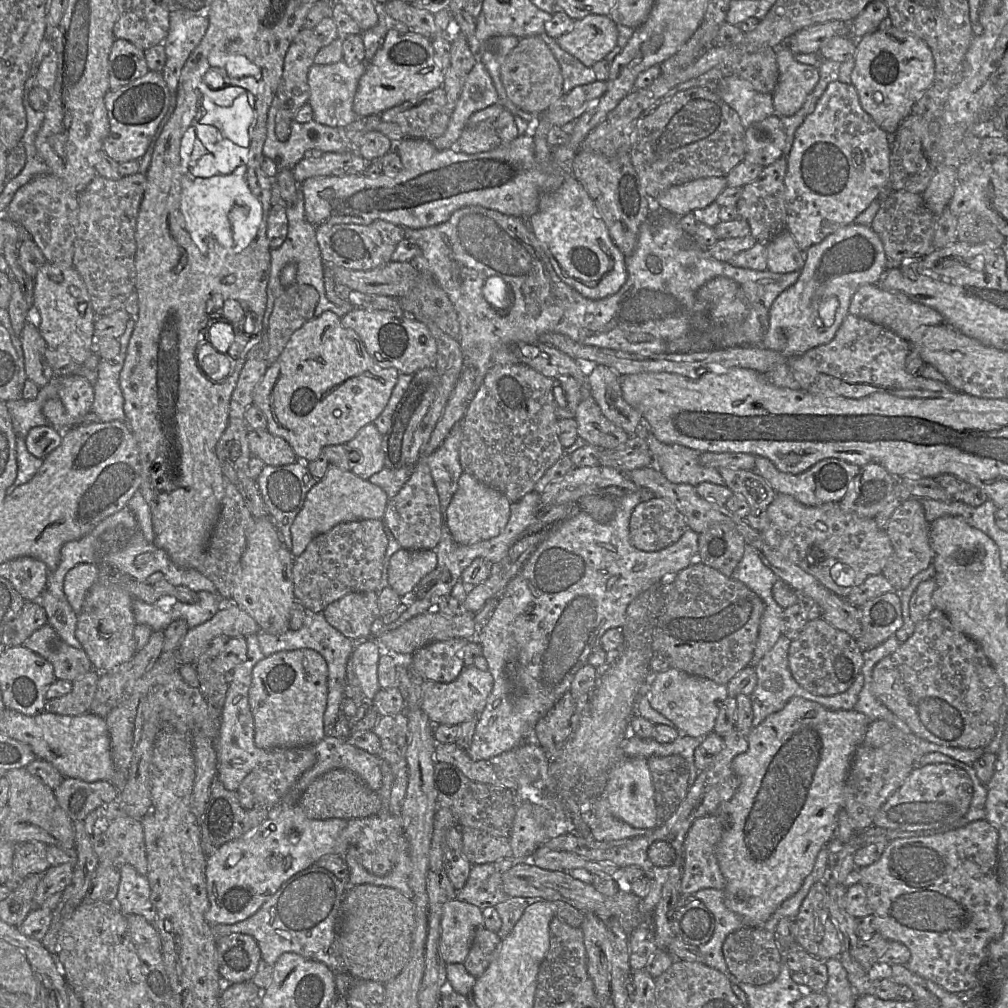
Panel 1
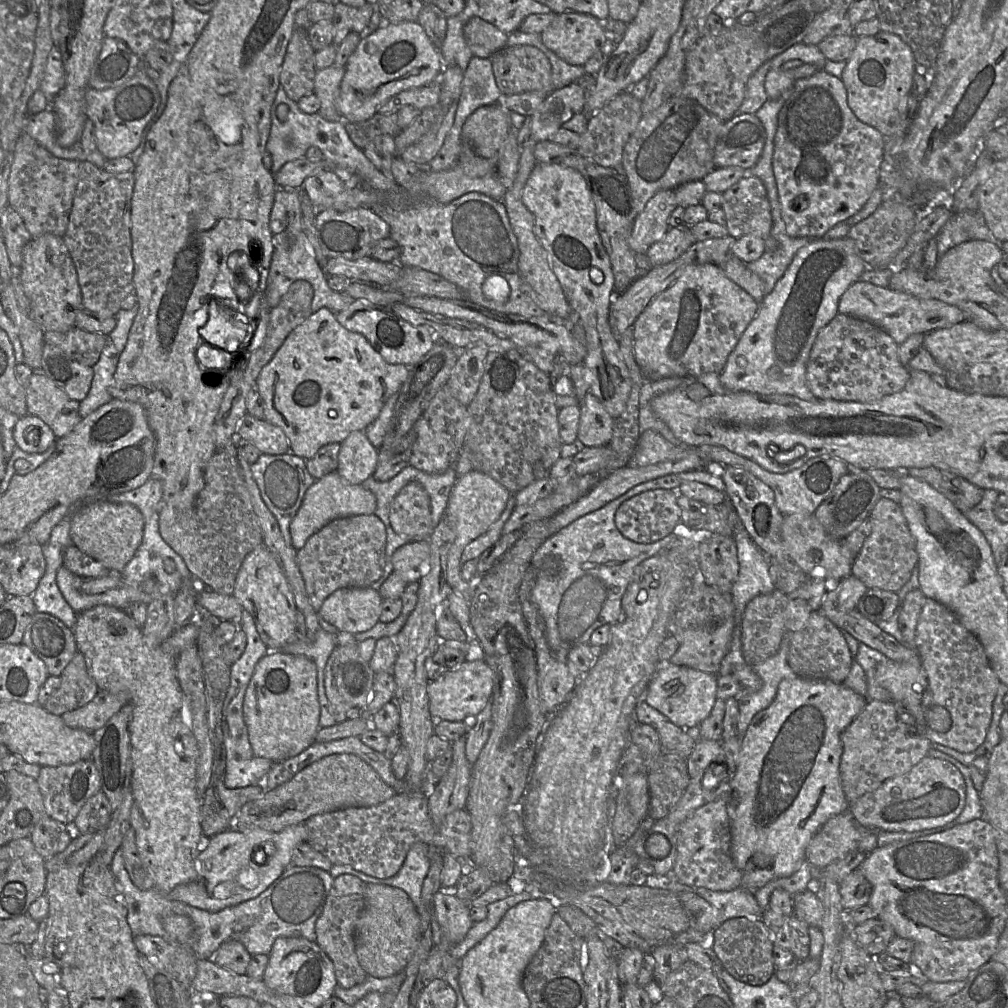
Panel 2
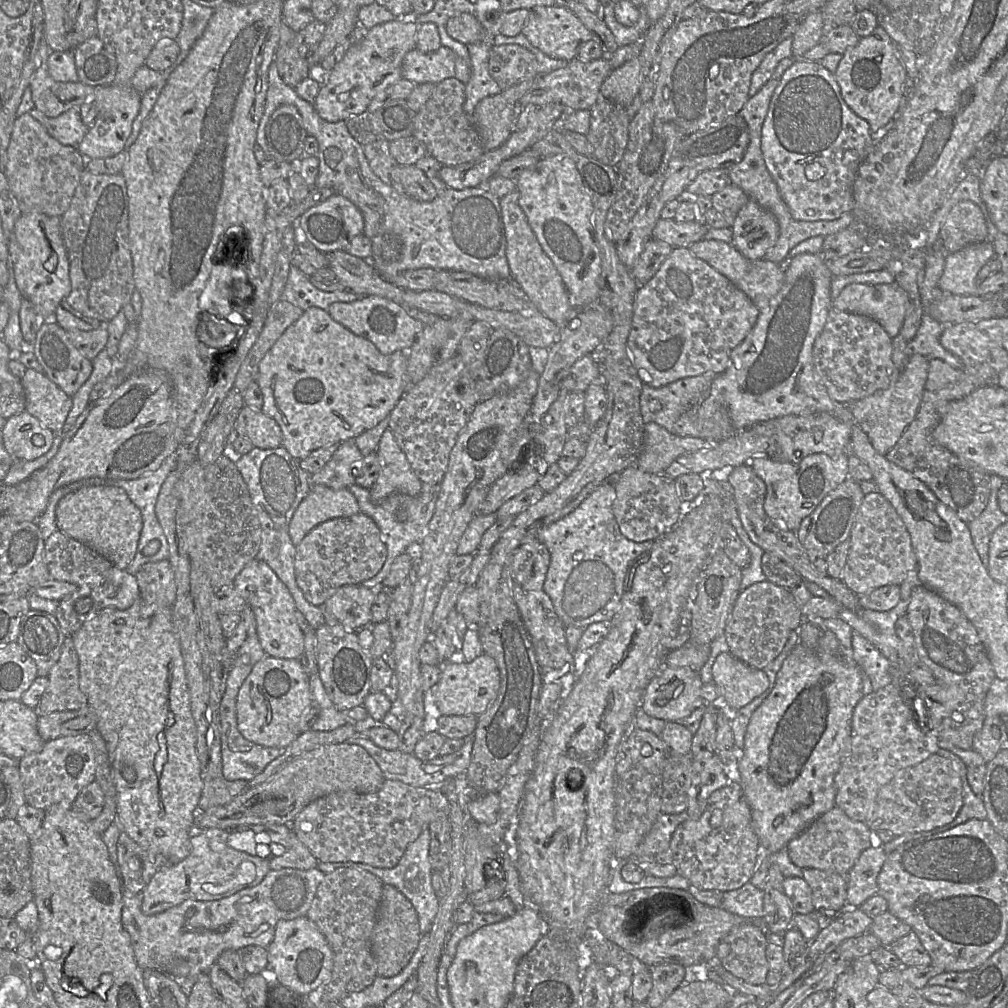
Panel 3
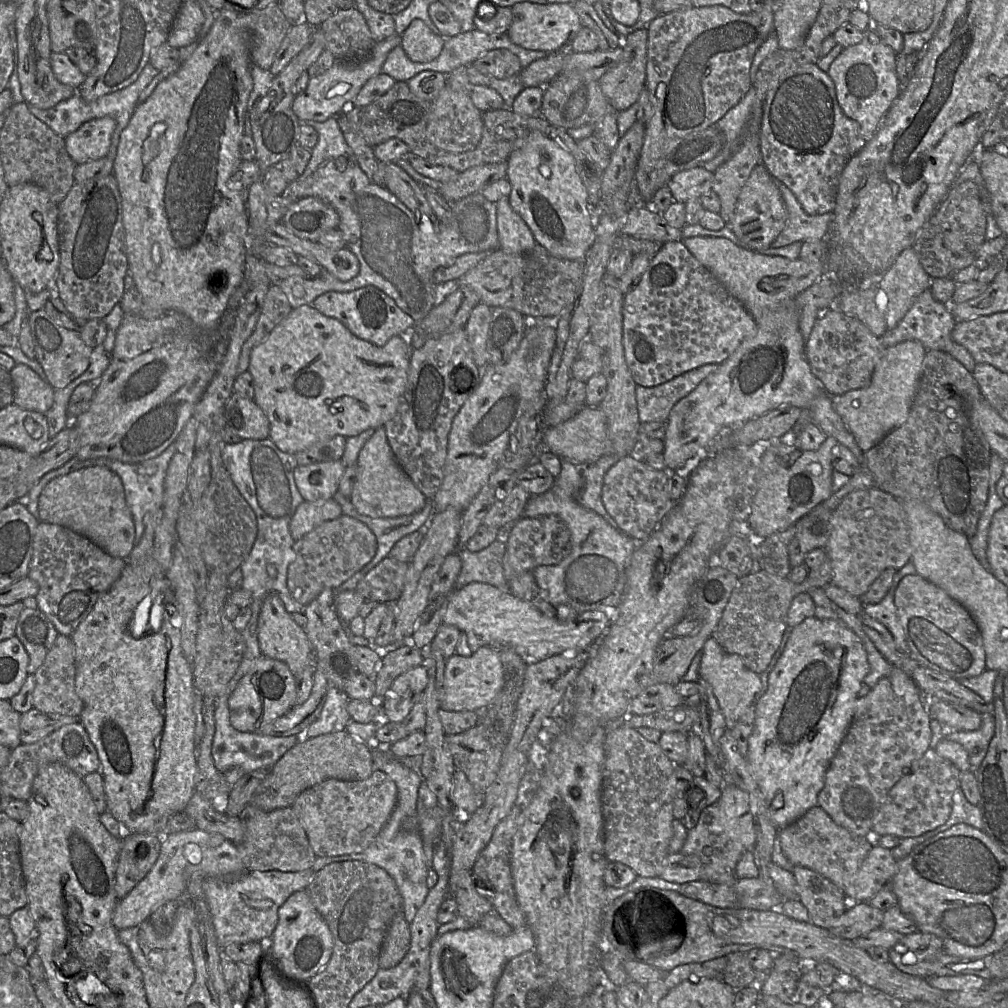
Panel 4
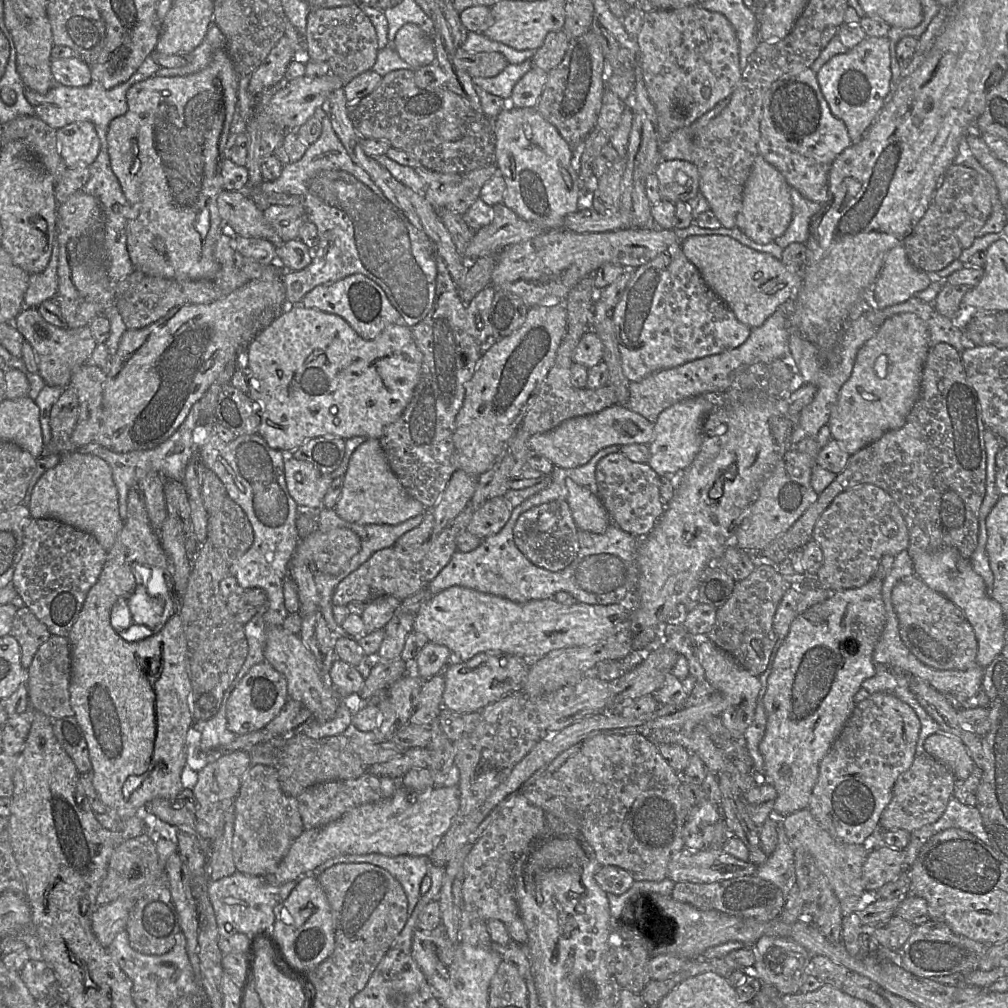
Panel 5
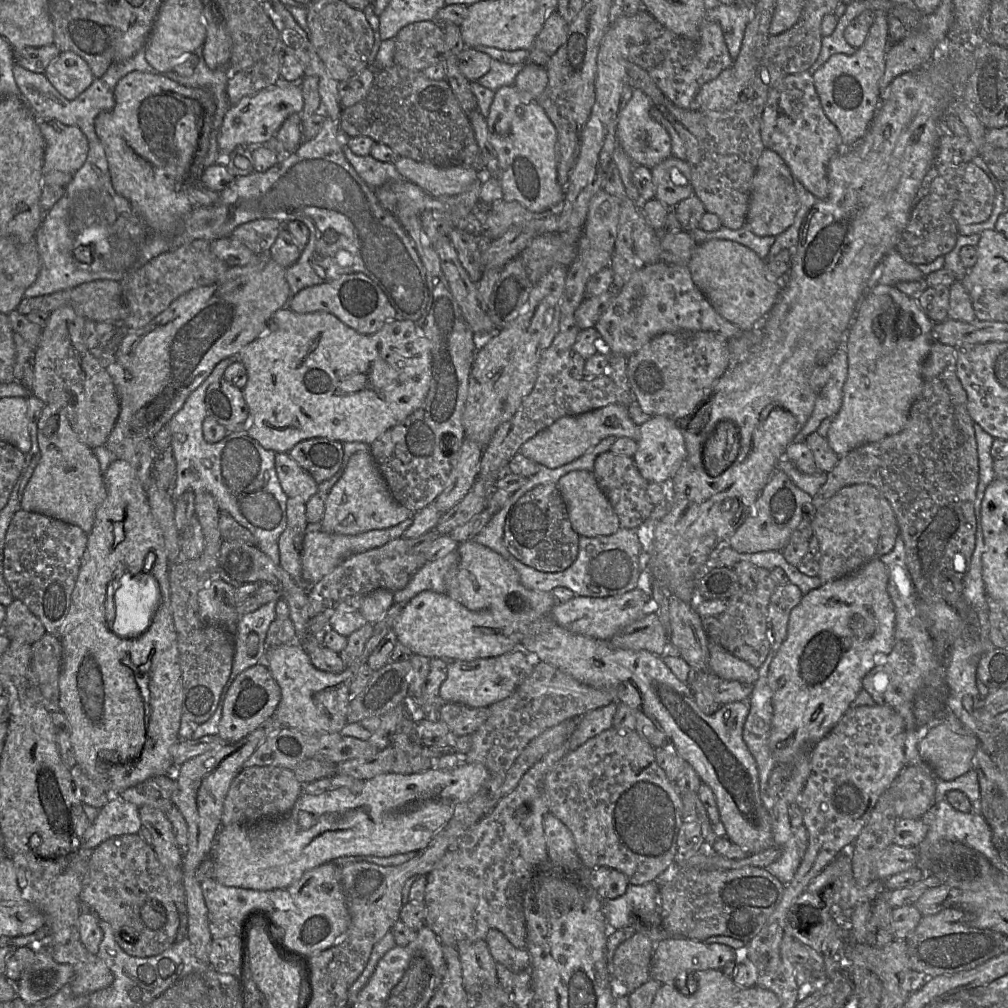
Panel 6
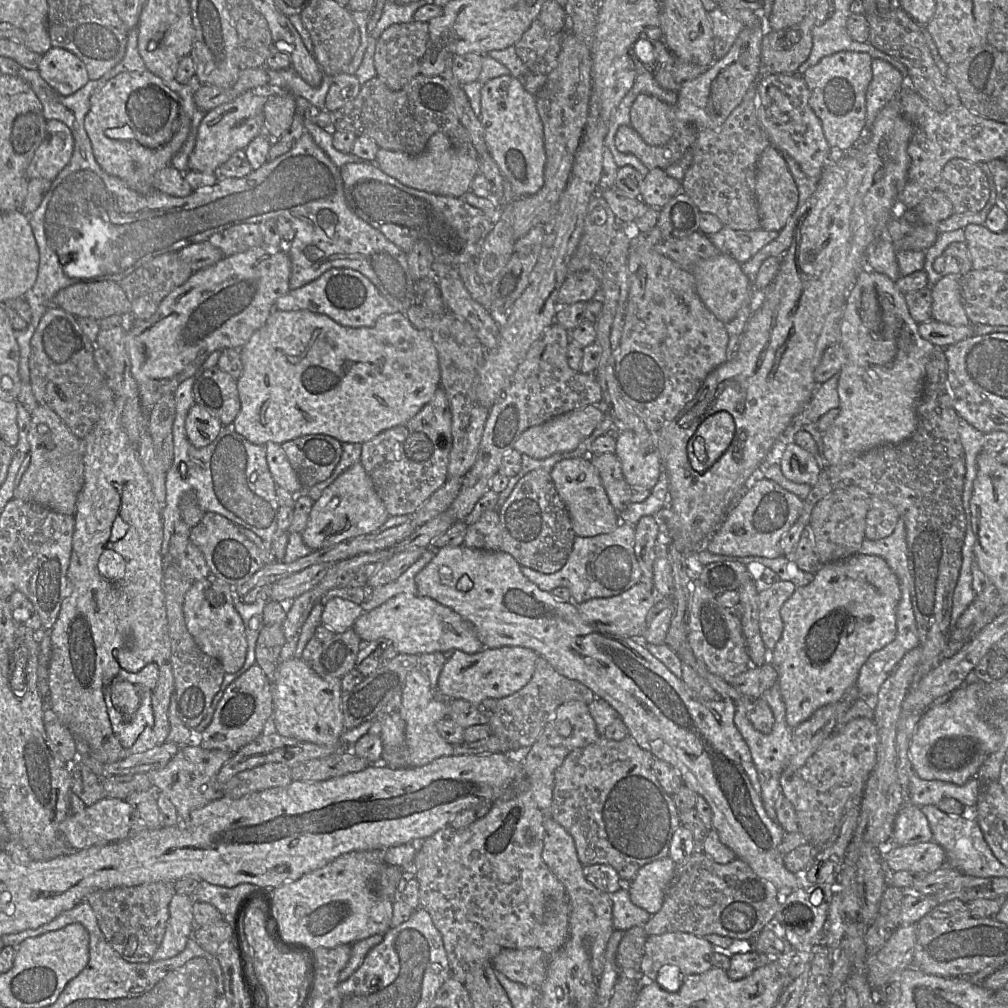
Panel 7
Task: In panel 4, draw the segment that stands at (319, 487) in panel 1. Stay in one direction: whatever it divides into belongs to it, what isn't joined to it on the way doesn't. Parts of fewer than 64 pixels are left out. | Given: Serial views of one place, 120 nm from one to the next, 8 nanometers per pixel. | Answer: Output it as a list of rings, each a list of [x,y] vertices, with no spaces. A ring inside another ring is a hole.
[[[333,498],[304,501],[297,507],[290,521],[290,534],[298,541],[322,523],[340,516],[342,508]]]

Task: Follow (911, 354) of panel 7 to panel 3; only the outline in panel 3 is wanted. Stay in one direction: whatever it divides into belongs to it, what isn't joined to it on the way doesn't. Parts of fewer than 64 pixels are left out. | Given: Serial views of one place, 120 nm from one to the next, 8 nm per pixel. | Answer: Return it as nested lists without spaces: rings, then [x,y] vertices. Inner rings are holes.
[[[912,355],[908,358],[904,369],[900,371],[900,375],[894,384],[884,390],[847,404],[853,422],[868,436],[869,441],[878,453],[886,455],[914,420],[927,381],[928,363],[929,360],[923,355]]]

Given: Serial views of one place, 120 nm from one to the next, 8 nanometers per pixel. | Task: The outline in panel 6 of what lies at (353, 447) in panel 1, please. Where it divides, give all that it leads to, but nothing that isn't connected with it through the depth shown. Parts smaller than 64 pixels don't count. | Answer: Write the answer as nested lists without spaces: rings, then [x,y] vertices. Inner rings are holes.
[[[276,453],[275,468],[288,497],[301,498],[306,503],[318,492],[319,484],[288,453]]]

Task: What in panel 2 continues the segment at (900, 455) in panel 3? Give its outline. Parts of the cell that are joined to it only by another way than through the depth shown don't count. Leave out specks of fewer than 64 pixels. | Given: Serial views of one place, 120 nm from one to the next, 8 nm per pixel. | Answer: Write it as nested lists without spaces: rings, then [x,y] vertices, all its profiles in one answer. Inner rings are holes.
[[[925,467],[911,468],[905,472],[927,482],[950,500],[960,512],[971,510],[980,503],[984,495],[984,489],[948,470]]]

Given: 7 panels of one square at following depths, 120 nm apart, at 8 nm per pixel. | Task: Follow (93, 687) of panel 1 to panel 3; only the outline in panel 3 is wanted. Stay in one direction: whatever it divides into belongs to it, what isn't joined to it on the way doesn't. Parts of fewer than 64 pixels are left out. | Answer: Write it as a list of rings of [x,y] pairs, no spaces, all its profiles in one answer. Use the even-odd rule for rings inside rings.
[[[67,636],[57,663],[51,668],[49,683],[36,709],[39,715],[79,710],[88,705],[79,687],[79,658],[72,636]]]

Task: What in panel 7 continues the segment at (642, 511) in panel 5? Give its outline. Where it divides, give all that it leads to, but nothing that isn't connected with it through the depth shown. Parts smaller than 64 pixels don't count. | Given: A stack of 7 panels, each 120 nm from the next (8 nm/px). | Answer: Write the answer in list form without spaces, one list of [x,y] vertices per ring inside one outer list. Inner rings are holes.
[[[614,453],[590,456],[590,458],[615,511],[619,513],[625,510],[631,503],[632,488],[624,478],[619,458]]]

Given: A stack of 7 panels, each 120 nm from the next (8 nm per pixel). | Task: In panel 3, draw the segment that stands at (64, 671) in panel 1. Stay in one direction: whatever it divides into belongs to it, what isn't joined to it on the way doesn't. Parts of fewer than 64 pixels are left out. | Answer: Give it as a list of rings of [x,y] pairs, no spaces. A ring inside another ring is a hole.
[[[31,609],[21,620],[16,642],[34,660],[38,676],[45,677],[59,660],[66,637],[54,615]]]

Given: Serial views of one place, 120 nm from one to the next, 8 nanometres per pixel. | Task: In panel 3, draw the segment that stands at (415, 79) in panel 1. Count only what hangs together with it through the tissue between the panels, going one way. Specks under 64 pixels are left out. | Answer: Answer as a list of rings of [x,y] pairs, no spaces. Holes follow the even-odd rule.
[[[395,18],[366,30],[359,21],[358,27],[350,35],[353,41],[340,62],[328,72],[321,84],[313,105],[321,118],[328,122],[346,121],[353,115],[367,111],[372,99],[389,85],[402,78],[401,65],[404,56],[415,48],[415,36],[418,23]]]

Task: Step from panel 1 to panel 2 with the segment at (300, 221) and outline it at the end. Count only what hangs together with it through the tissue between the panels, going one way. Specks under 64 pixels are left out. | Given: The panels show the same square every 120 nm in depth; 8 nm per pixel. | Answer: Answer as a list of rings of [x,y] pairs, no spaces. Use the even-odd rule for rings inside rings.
[[[301,230],[297,233],[283,231],[273,236],[273,254],[270,272],[265,290],[267,305],[272,309],[278,305],[282,296],[288,291],[289,287],[297,280],[306,280],[314,290],[311,304],[312,312],[326,307],[334,314],[345,310],[355,299],[349,294],[339,293],[332,290],[327,283],[327,274],[319,266],[312,252],[306,234]]]

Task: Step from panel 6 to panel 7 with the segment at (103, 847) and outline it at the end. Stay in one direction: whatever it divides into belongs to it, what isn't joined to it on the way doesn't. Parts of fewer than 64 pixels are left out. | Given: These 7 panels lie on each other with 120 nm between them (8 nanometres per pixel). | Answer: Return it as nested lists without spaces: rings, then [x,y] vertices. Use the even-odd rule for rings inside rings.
[[[159,881],[138,886],[119,886],[98,890],[87,896],[84,901],[92,906],[107,941],[123,959],[131,963],[147,963],[153,960],[153,956],[163,940],[169,919],[169,904],[176,894],[175,882]]]

